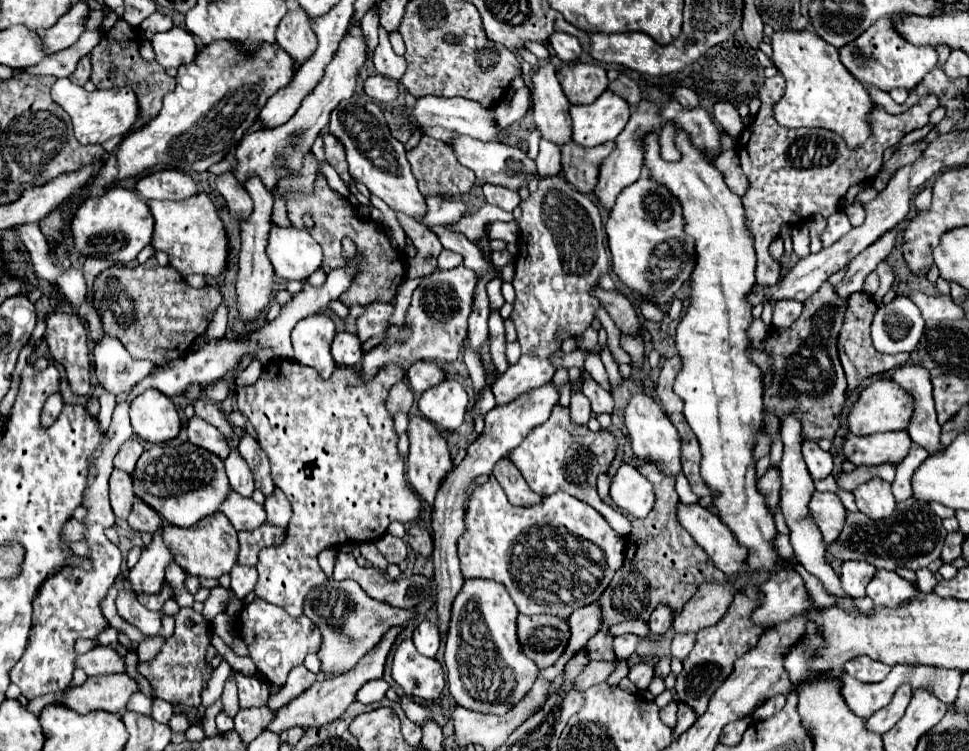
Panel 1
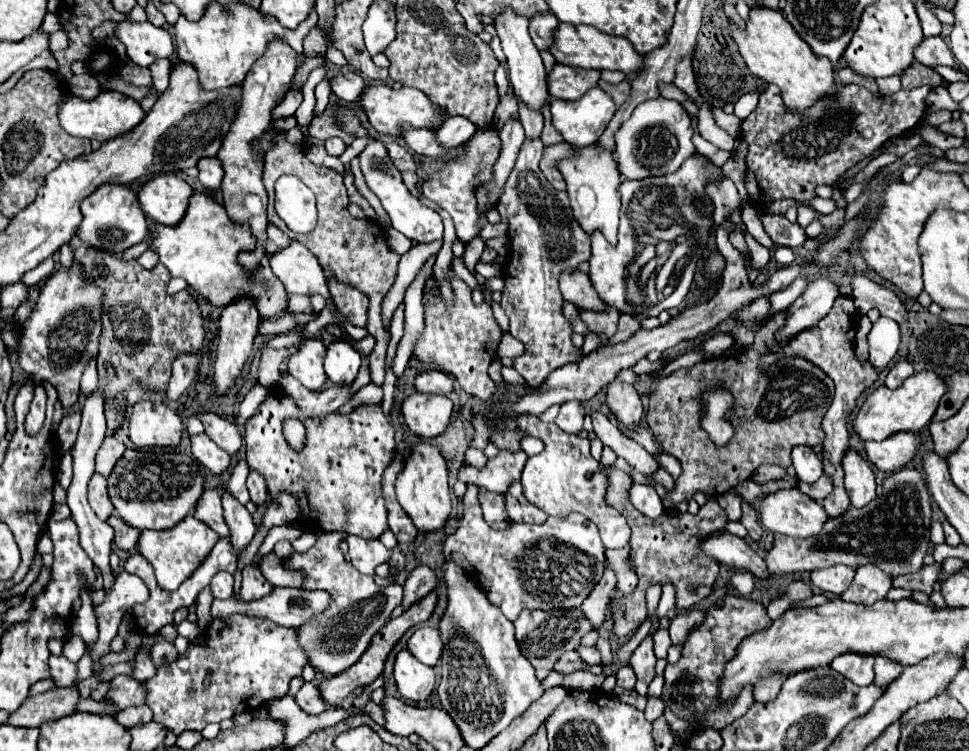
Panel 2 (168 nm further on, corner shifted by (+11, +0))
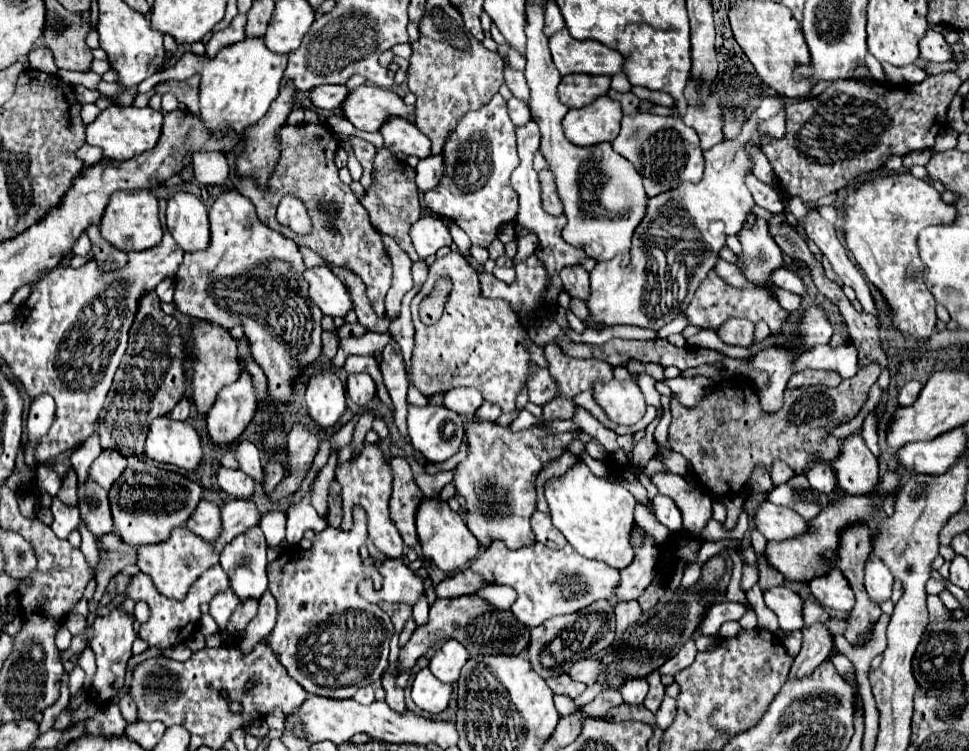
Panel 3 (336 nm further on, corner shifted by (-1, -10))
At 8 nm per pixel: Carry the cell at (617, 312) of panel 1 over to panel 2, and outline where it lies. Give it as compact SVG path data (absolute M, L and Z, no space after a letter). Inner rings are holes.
M579 268L577 270L565 270L559 276L559 288L563 294L563 300L573 302L575 306L583 306L589 310L603 310L603 302L599 302L599 296L595 294L595 288L591 286L591 280L587 274L583 274Z

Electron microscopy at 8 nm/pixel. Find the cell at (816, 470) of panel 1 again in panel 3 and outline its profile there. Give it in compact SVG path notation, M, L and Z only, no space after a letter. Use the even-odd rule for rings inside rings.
M815 462L809 470L807 470L807 480L811 484L811 488L829 494L835 488L835 476L833 476L833 468L829 462Z

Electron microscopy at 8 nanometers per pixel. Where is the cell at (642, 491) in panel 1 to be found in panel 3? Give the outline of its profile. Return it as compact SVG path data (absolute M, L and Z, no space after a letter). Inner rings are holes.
M655 496L653 498L653 512L661 524L665 524L671 532L681 530L681 512L677 504L667 496Z

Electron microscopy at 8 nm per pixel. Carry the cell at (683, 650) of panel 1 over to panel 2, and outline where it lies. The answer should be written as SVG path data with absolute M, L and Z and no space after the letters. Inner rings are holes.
M685 610L685 612L679 612L671 620L671 626L669 626L669 634L671 634L673 644L683 644L687 634L693 628L697 628L697 624L701 624L703 620L705 620L705 610Z

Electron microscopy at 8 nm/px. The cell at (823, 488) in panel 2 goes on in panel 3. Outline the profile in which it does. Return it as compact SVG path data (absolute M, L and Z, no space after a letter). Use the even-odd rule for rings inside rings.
M805 474L791 478L787 484L775 486L775 490L769 494L769 502L789 506L791 510L799 512L805 520L813 520L819 512L829 506L829 498L821 492L815 492L809 486Z

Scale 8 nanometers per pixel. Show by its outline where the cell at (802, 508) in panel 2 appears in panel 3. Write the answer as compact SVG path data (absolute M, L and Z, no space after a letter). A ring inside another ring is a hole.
M761 502L761 506L753 514L753 520L757 530L767 540L789 540L811 530L811 524L797 512L791 512L791 508L775 506L771 502Z

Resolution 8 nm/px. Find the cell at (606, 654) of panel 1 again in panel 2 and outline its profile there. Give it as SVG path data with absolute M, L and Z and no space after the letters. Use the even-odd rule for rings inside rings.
M567 652L567 654L563 654L563 656L557 660L557 664L553 666L553 670L555 670L555 672L561 672L561 674L571 674L571 672L583 670L583 668L587 668L587 664L581 662L581 658L579 658L577 652Z

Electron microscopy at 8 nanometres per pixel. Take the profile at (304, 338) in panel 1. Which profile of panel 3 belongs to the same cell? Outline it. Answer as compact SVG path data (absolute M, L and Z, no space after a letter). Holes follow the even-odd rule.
M315 370L307 382L305 404L319 428L333 426L345 410L345 386L331 370Z

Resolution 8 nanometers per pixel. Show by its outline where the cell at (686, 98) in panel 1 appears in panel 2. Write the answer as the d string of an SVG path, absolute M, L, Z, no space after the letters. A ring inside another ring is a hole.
M649 100L633 110L631 118L615 132L615 158L617 170L625 180L643 180L649 176L665 176L677 172L681 164L695 154L691 142L693 128L689 114L675 100Z

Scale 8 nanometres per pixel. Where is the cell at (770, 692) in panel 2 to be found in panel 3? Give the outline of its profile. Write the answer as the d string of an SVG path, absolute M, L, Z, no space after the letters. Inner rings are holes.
M825 624L803 628L803 646L793 660L787 680L799 680L803 676L809 676L821 662L827 660L831 646L833 646L833 638Z

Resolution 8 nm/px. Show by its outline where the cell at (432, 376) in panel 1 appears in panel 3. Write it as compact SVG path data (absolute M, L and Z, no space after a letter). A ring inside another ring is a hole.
M453 388L445 392L443 406L457 414L475 414L475 410L483 404L483 396L475 392L475 388Z

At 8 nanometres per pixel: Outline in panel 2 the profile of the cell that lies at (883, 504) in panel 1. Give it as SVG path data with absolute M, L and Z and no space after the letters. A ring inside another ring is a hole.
M849 448L843 456L843 472L845 472L845 488L851 498L853 508L867 506L875 494L875 474L871 464L861 458L855 448Z

